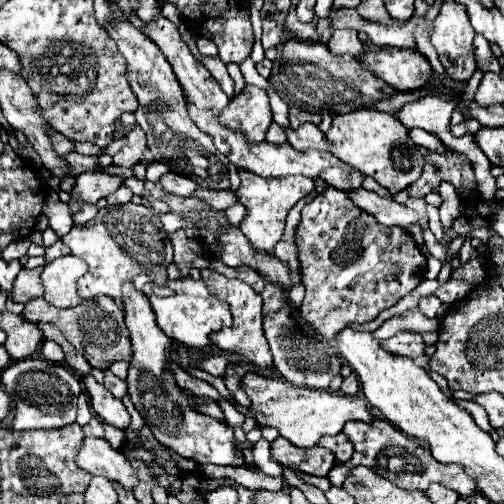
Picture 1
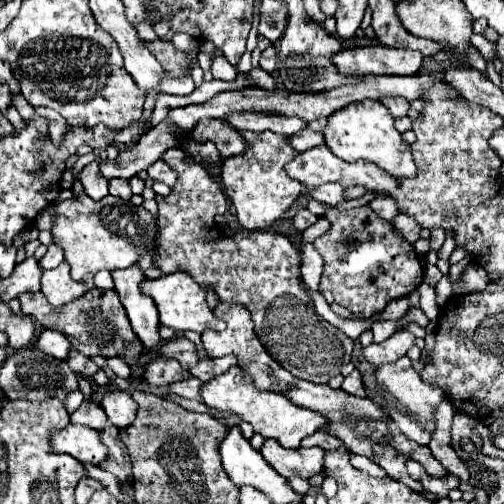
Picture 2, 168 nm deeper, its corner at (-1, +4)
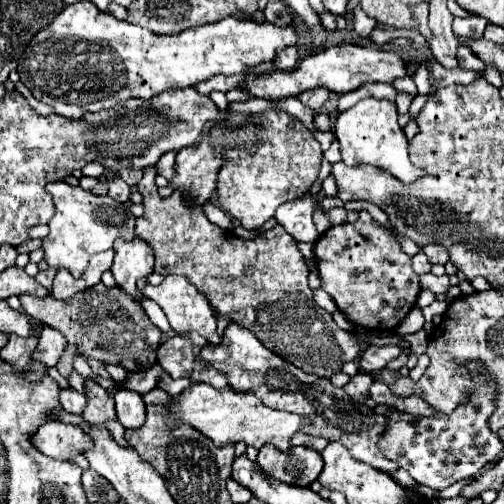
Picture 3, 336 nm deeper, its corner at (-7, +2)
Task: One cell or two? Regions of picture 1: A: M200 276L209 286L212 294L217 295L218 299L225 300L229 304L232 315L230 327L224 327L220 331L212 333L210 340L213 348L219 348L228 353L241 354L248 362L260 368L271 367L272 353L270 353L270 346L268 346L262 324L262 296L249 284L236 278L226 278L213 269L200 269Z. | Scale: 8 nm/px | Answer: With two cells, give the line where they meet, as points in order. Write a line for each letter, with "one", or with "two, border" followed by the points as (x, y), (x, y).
A: one

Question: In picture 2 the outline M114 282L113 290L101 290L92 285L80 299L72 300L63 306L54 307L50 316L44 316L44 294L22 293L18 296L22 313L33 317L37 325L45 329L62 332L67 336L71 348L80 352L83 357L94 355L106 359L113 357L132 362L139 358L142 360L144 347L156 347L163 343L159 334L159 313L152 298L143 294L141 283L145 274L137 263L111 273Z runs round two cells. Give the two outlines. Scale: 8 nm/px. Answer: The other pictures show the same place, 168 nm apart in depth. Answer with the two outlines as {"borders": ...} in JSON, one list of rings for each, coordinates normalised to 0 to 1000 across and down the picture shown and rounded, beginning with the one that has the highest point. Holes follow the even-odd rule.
{"borders":[[[[272,522],[220,542],[234,591],[250,613],[262,655],[288,688],[310,688],[323,681],[315,663],[315,621],[302,591],[284,583],[280,562],[288,544]]],[[[183,565],[161,587],[159,593],[143,595],[125,607],[107,609],[107,619],[99,627],[87,627],[87,583],[83,577],[73,581],[44,581],[36,587],[42,603],[44,621],[65,629],[73,645],[89,653],[123,659],[133,667],[141,690],[159,698],[165,708],[187,704],[204,706],[210,712],[224,708],[262,718],[276,710],[282,714],[286,688],[274,667],[262,655],[258,633],[250,613],[242,607],[234,583],[228,575],[200,575]]]]}

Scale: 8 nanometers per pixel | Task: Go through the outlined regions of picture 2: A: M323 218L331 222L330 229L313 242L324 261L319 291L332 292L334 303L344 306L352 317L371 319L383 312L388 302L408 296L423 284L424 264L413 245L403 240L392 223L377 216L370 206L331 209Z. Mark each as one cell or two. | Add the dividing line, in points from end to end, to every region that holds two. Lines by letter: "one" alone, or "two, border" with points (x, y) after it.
A: one

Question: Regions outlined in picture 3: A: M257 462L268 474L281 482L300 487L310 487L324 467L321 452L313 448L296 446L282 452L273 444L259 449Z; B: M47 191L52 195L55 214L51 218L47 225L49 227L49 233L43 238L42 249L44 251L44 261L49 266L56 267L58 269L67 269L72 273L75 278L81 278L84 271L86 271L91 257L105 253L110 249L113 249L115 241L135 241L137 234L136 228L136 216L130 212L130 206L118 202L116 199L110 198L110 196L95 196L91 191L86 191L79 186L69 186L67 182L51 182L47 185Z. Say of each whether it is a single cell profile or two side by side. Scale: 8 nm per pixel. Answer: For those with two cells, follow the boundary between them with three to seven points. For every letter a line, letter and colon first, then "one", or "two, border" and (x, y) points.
A: one
B: one

